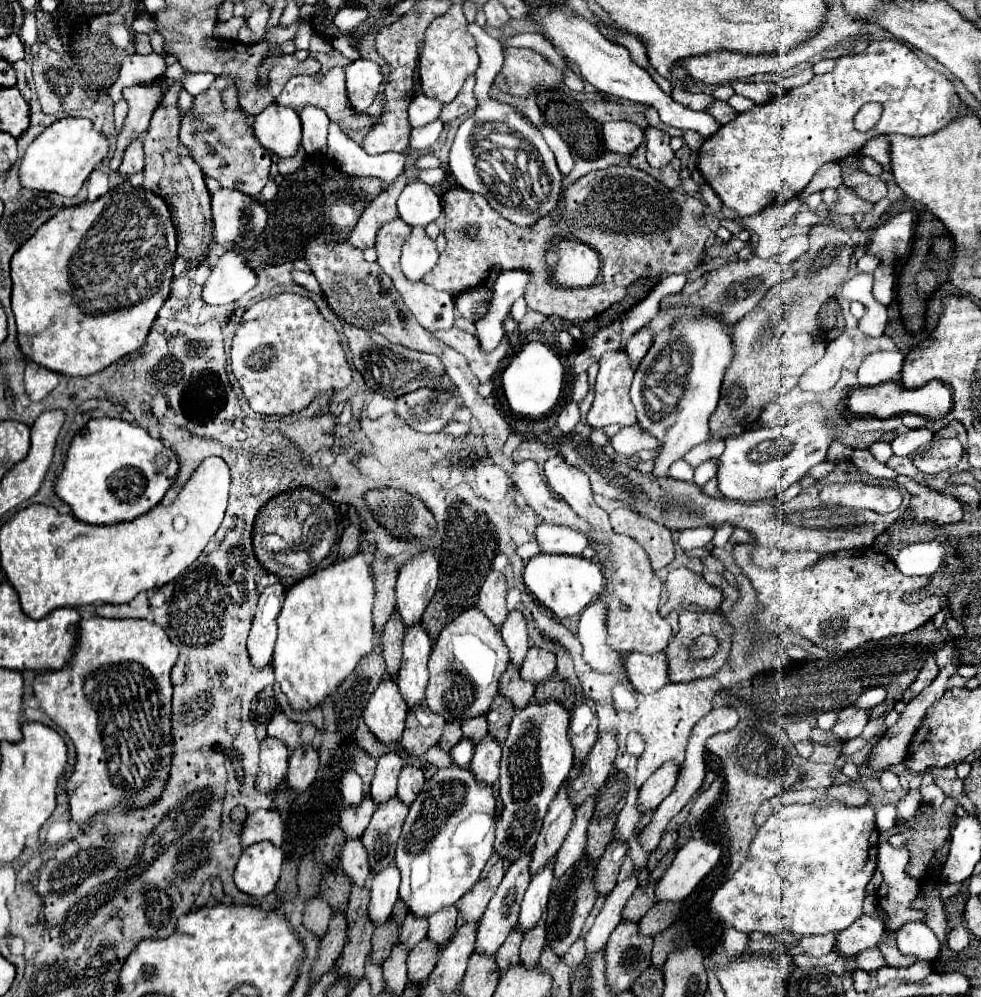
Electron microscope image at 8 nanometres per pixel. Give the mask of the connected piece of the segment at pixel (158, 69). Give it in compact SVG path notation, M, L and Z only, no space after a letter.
M129 55L123 59L119 79L109 87L109 97L117 103L123 95L123 87L129 85L143 85L149 83L151 79L159 77L165 73L165 63L161 55Z

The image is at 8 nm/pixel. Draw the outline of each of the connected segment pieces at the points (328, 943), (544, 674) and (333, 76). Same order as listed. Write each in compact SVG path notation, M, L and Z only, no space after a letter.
M333 913L331 921L329 921L329 929L321 939L319 959L315 961L315 967L313 967L313 977L315 977L313 981L317 981L323 973L327 973L333 967L333 963L337 961L337 957L343 951L345 937L347 937L345 913Z
M529 647L527 657L521 665L521 677L531 679L535 685L543 679L547 679L555 671L555 653L539 649L539 647Z
M331 67L331 69L323 71L321 75L311 75L311 77L305 77L305 75L293 77L291 81L287 81L285 89L277 97L277 103L281 103L281 105L291 103L295 111L299 111L303 105L311 103L311 105L323 109L327 113L327 117L331 121L335 121L341 129L345 127L345 129L351 129L351 131L369 131L379 123L379 117L373 119L367 113L353 111L353 107L351 107L351 103L347 99L347 89L345 89L345 67Z

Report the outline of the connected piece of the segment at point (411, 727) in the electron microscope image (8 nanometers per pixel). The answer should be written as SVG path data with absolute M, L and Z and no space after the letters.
M419 705L419 709L411 709L407 713L401 743L413 755L421 757L431 745L439 743L443 725L445 725L445 719L439 717L439 713L431 713L425 705Z

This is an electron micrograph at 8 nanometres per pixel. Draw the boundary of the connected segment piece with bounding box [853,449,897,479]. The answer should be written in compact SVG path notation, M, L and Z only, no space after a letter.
M855 449L853 451L853 461L857 463L859 471L869 473L871 477L885 477L885 479L893 479L897 473L893 469L889 469L887 465L879 463L877 459L873 459L873 455L867 449Z

